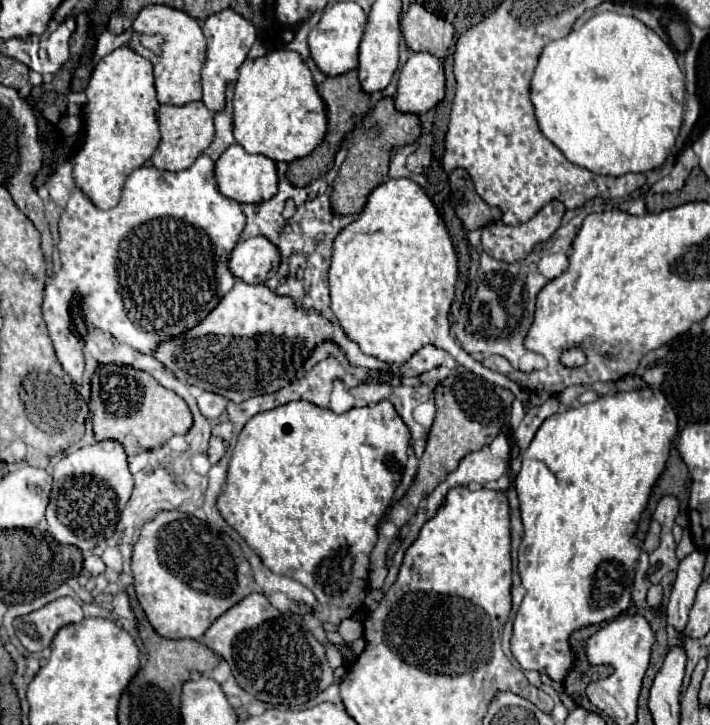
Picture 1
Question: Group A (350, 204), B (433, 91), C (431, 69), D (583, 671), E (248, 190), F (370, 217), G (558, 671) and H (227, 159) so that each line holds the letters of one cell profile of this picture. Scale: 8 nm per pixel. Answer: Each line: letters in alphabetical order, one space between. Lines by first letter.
A
B C
D
E H
F
G

